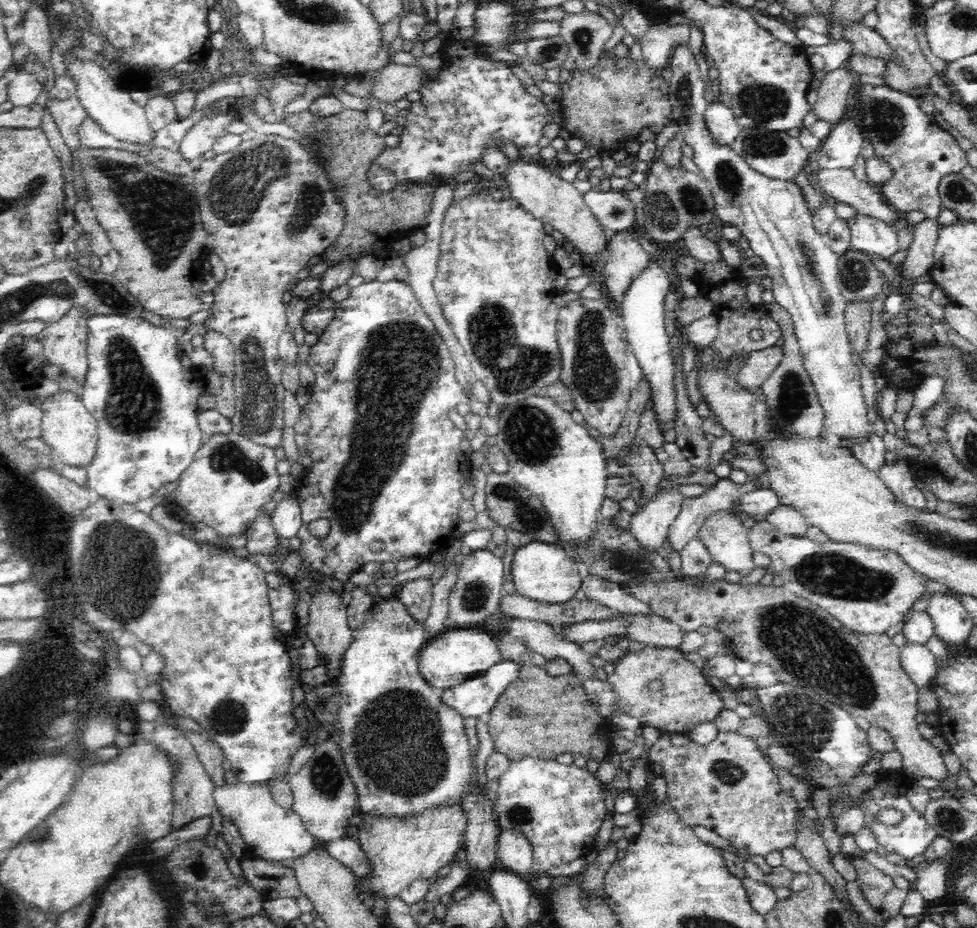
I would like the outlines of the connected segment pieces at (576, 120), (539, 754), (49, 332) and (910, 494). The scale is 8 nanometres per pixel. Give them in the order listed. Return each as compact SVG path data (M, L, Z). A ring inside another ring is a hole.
M604 51L596 66L569 71L570 80L559 84L560 96L556 98L564 118L561 128L572 138L581 140L588 150L594 148L601 155L611 156L644 130L656 135L673 120L667 80L662 77L663 71L647 64L645 56L634 60L632 56L618 58Z
M526 659L521 661L517 671L516 680L500 693L492 710L485 718L496 751L506 754L514 762L528 757L555 760L558 754L566 754L566 752L570 752L572 756L584 756L586 760L596 760L596 762L610 760L614 754L610 741L614 725L610 719L600 715L600 711L588 698L577 676L573 674L552 676L547 672L546 667L536 666Z
M70 308L58 322L36 335L43 344L45 360L82 385L89 371L85 326L88 317L83 308Z
M907 460L884 462L877 472L884 486L894 493L900 503L915 509L926 510L926 496L916 485L915 474L909 469Z

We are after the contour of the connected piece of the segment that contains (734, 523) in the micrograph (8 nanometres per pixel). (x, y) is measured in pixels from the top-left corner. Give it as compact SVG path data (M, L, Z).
M718 509L701 522L696 537L706 546L713 561L744 576L757 567L753 562L754 552L748 547L746 530L732 510Z

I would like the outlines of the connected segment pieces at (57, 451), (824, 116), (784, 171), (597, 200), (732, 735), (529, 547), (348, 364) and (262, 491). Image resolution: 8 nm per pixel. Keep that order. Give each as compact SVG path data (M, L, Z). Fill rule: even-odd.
M54 392L41 402L41 438L49 446L51 454L70 468L87 468L94 458L99 433L97 421L74 392Z
M838 68L825 74L817 88L817 100L813 105L817 120L835 125L842 120L850 88L854 86L854 72Z
M764 128L741 129L738 138L731 144L732 150L739 154L756 172L774 180L792 181L808 163L808 152L796 136L786 131L769 131Z
M590 189L583 194L583 200L606 233L627 230L635 221L638 205L624 193Z
M719 731L718 738L708 744L708 746L698 746L694 744L692 741L688 742L688 744L684 744L684 746L680 746L680 748L676 748L670 742L670 733L661 733L658 740L650 746L650 749L647 752L647 756L649 758L649 763L651 765L658 764L662 766L662 776L666 780L667 790L666 794L668 796L669 804L673 807L673 809L679 814L681 821L688 826L696 827L698 825L705 826L722 836L722 838L726 838L726 840L730 841L730 844L734 844L740 850L747 851L752 855L760 855L765 857L772 851L780 851L787 848L794 847L794 842L796 842L796 838L798 838L798 833L800 830L800 822L805 818L802 808L802 804L800 804L791 794L784 792L782 790L781 784L779 783L779 778L776 776L776 773L773 771L772 765L766 762L766 756L760 752L756 742L754 740L740 735L734 731Z
M535 540L514 552L511 573L516 593L547 605L559 605L578 596L583 583L580 562L564 547Z
M399 280L363 283L352 287L348 297L335 304L334 314L330 322L319 334L318 341L310 347L310 354L307 357L307 363L315 372L314 383L308 387L310 400L303 407L303 413L310 418L312 426L308 430L309 456L312 458L312 464L305 468L306 476L302 478L302 483L295 488L297 503L301 508L301 517L304 526L298 530L296 537L302 540L300 548L296 554L302 558L302 566L308 572L314 572L318 576L328 576L340 582L348 582L350 576L368 562L388 562L388 560L398 563L400 560L409 557L419 558L424 561L431 554L440 551L446 551L450 542L454 539L455 523L459 520L459 512L464 495L462 494L462 485L470 481L471 471L473 470L467 464L462 450L461 442L464 438L462 430L454 426L449 418L449 413L456 409L456 406L464 401L462 387L456 381L454 361L450 357L448 346L442 341L435 324L430 320L422 305L416 300L413 290L408 283ZM326 518L330 523L330 533L325 538L318 538L311 535L306 527L313 520ZM375 541L382 541L386 545L380 552L373 552L369 549Z
M231 431L229 434L214 434L203 441L196 452L192 463L177 478L175 489L164 496L168 510L183 523L204 522L212 527L223 540L244 534L250 528L256 515L264 513L264 509L272 504L272 495L279 488L280 474L277 472L277 458L270 446L258 445L248 437Z

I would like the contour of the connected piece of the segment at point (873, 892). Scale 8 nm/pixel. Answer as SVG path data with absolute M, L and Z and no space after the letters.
M859 855L850 857L850 862L857 871L856 882L865 900L876 912L881 911L884 896L886 896L888 890L895 887L892 876L884 874L882 870L878 870Z

